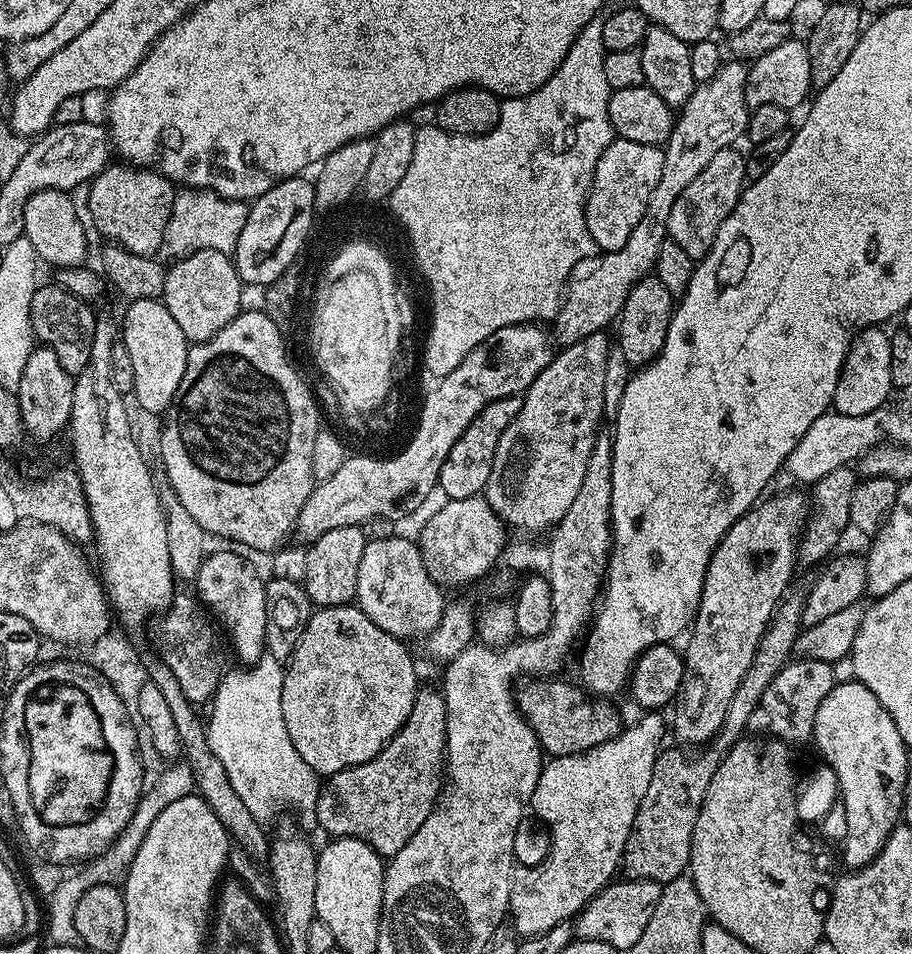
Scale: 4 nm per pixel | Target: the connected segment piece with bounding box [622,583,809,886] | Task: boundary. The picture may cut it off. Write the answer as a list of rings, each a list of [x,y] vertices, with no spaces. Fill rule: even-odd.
[[[807,583],[798,584],[785,592],[784,599],[776,607],[771,624],[758,642],[750,670],[742,674],[742,682],[730,702],[730,710],[714,739],[707,746],[700,746],[695,750],[675,746],[676,748],[665,747],[656,753],[650,786],[646,786],[646,794],[640,799],[638,814],[624,847],[622,872],[627,879],[653,880],[663,886],[689,871],[694,826],[706,798],[706,786],[710,786],[710,778],[714,770],[718,770],[725,752],[730,751],[745,735],[750,714],[754,714],[754,706],[758,706],[762,694],[766,694],[766,686],[774,682],[774,678],[793,659],[796,652],[796,639],[804,624],[804,600],[808,597],[809,589]]]

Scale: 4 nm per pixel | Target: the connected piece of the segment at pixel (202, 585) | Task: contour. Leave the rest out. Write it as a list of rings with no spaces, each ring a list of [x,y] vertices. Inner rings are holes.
[[[222,550],[211,555],[209,553],[199,568],[196,577],[199,599],[226,630],[237,656],[251,666],[260,660],[265,651],[265,590],[263,579],[234,552]]]

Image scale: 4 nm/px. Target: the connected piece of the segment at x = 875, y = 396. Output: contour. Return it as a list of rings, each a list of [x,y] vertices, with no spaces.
[[[883,327],[863,328],[857,332],[855,338],[848,344],[848,353],[844,359],[844,365],[838,378],[838,386],[834,390],[832,408],[847,416],[865,416],[871,412],[885,407],[889,403],[888,395],[894,392],[892,379],[890,378],[890,336]]]

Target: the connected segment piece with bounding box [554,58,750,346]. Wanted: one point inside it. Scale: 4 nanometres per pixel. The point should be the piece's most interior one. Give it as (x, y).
(716, 114)

